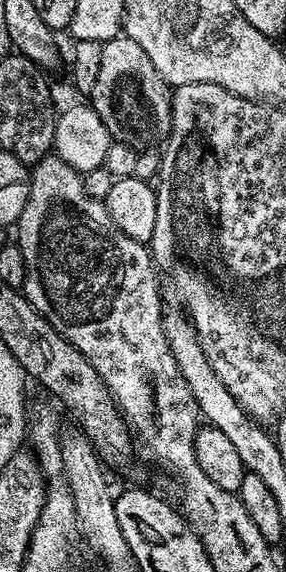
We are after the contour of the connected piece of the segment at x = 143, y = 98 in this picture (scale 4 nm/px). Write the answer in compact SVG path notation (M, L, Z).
M124 33L102 44L100 74L88 103L100 121L104 121L113 142L143 149L149 143L161 144L170 134L172 88L156 73L156 65L148 61L148 53Z

